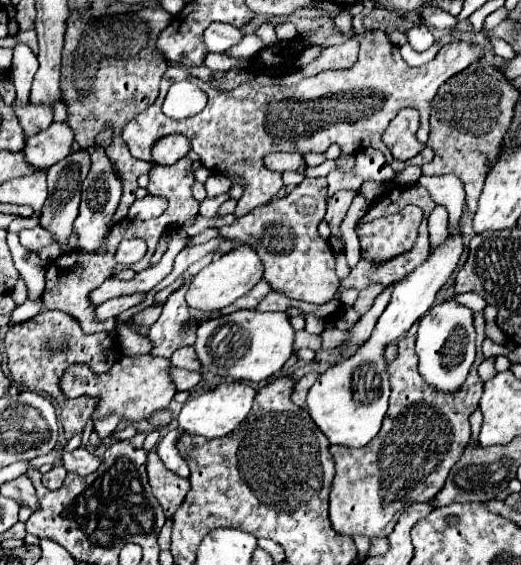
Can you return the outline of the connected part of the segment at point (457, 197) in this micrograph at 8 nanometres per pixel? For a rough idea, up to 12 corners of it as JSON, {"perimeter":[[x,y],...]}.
{"perimeter":[[422,175],[420,185],[450,213],[452,237],[464,211],[462,183],[452,175]]}

